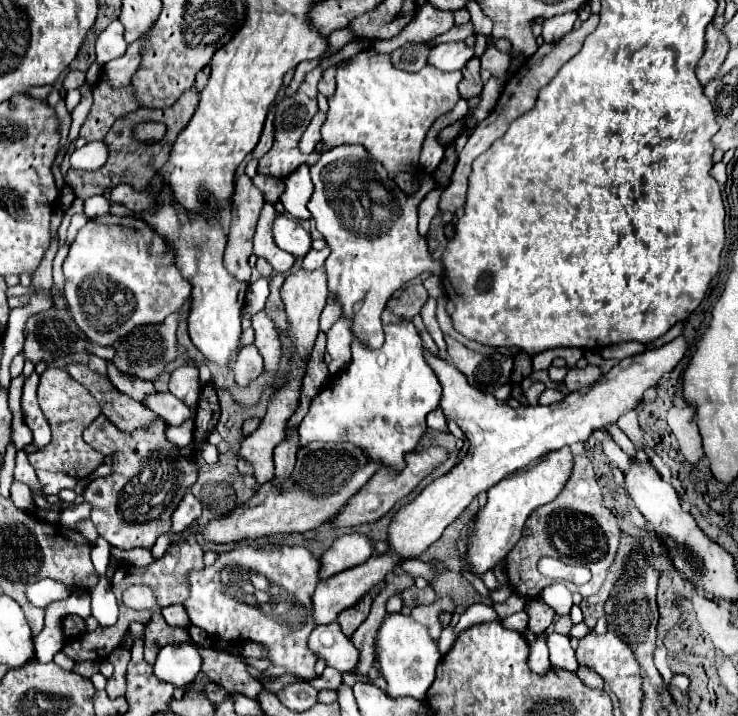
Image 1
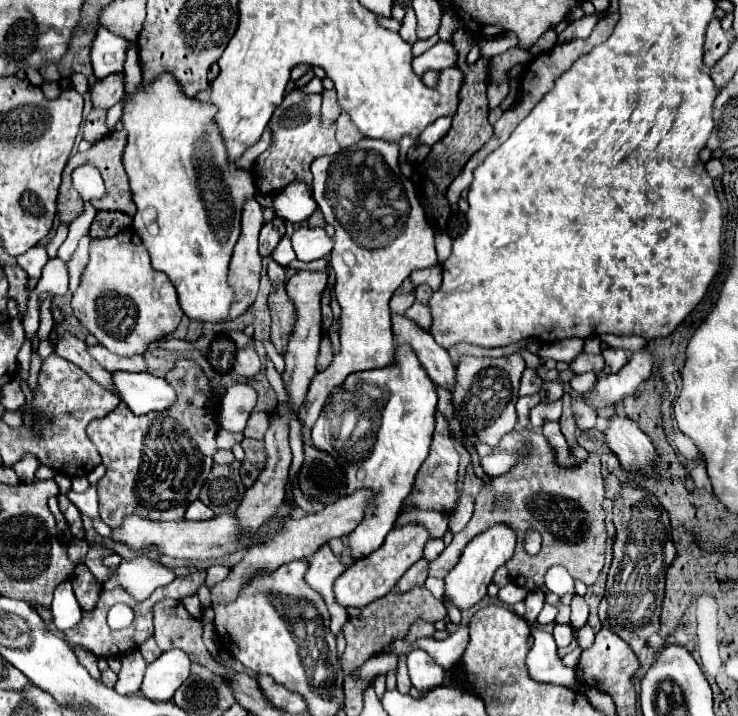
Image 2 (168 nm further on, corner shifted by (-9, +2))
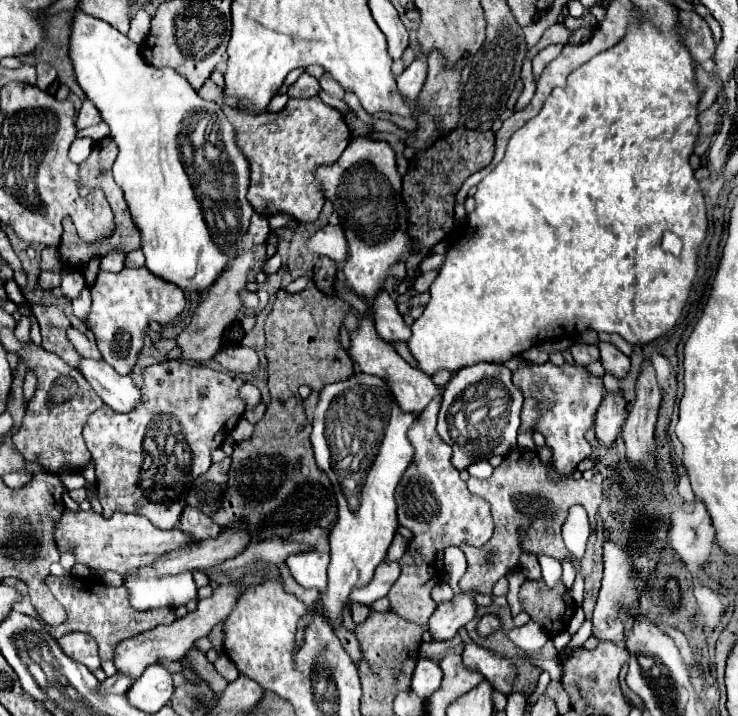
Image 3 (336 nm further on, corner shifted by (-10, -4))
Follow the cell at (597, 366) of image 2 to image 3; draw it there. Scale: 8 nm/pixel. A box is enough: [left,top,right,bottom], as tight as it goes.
[570,342,600,366]

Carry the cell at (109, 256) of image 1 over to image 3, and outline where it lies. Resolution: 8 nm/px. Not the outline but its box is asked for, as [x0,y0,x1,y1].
[86,268,184,376]

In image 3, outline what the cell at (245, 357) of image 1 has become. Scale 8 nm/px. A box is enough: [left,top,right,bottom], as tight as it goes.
[214,346,258,372]

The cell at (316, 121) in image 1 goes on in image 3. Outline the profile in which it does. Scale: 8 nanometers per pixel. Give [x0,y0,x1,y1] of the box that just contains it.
[320,72,344,98]

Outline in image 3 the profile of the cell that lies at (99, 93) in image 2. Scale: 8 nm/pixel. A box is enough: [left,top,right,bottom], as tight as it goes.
[74,100,100,130]

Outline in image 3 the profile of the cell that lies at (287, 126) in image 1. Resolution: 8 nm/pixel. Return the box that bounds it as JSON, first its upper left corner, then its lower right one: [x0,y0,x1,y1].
[222,96,350,222]

